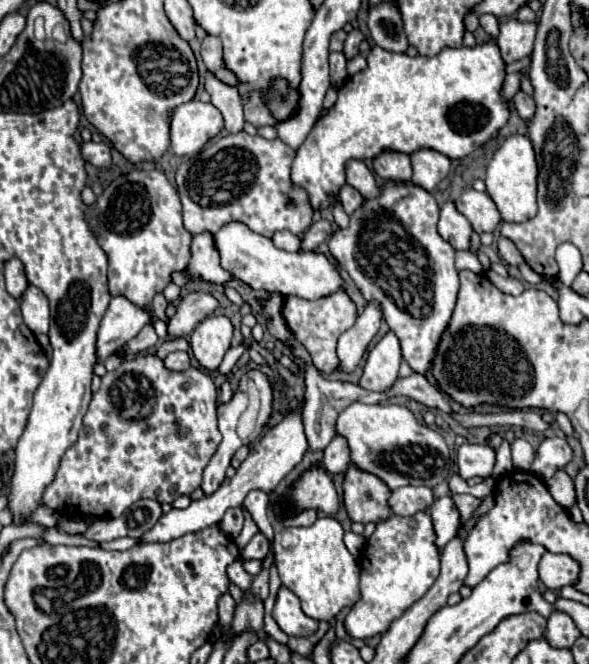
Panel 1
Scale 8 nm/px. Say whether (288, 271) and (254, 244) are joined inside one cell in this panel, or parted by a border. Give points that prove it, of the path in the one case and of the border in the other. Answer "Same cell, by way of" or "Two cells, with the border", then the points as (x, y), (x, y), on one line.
Same cell, by way of (287, 272)

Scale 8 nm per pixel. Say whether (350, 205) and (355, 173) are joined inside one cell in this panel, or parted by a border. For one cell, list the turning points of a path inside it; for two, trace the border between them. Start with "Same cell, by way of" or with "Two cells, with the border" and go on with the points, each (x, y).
Two cells, with the border (347, 183), (350, 184), (351, 187), (356, 188), (356, 190), (358, 190), (358, 192), (360, 192), (360, 194), (362, 194), (364, 198)

